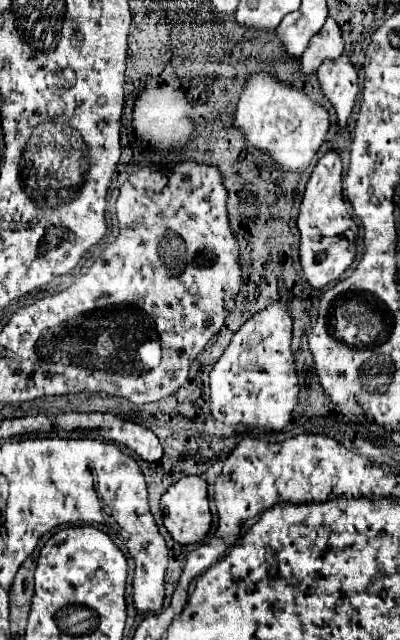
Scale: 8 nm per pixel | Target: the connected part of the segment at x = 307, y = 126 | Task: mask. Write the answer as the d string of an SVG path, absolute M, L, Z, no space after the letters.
M260 72L250 76L242 90L232 126L242 132L248 146L266 152L282 172L302 172L322 146L330 120L328 112L314 104L300 88L284 86L270 74Z

